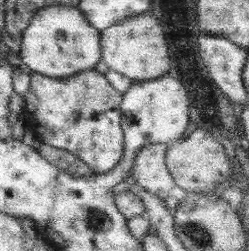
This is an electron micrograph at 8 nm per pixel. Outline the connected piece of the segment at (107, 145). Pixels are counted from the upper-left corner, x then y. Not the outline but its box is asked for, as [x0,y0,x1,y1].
[22,69,126,174]

